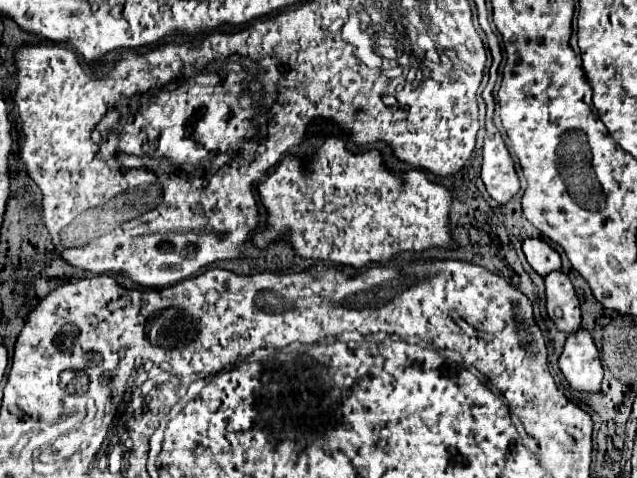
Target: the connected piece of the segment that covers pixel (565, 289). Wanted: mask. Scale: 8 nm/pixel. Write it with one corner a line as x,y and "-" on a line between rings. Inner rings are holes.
551,272
545,276
545,294
547,294
547,314
563,334
575,334
581,328
579,298
575,296
573,284
567,274

